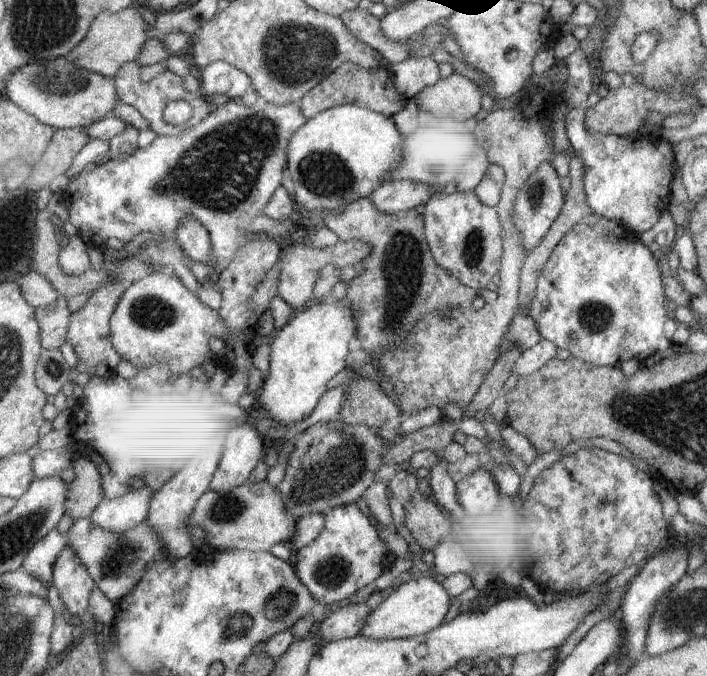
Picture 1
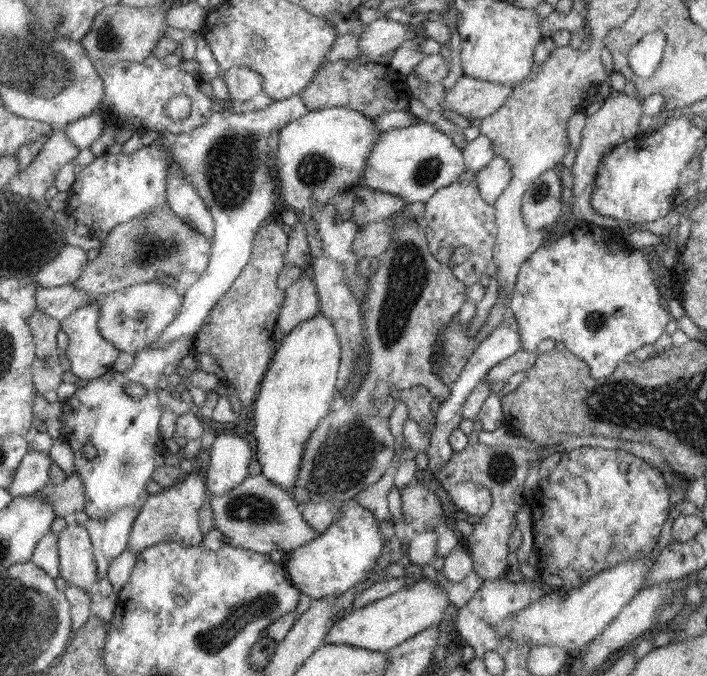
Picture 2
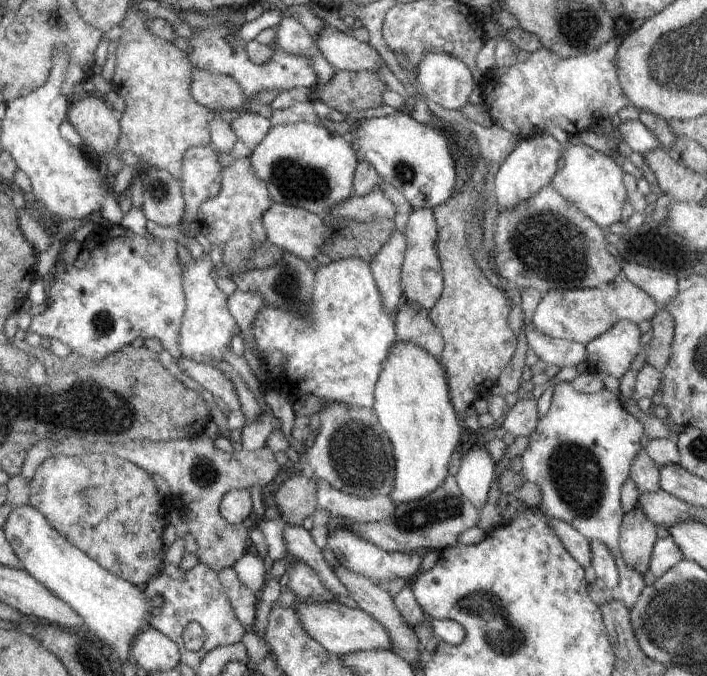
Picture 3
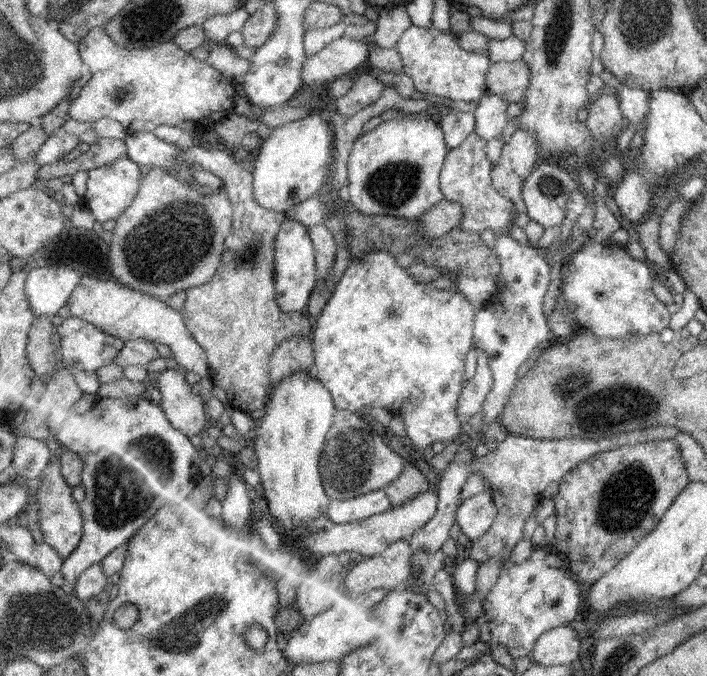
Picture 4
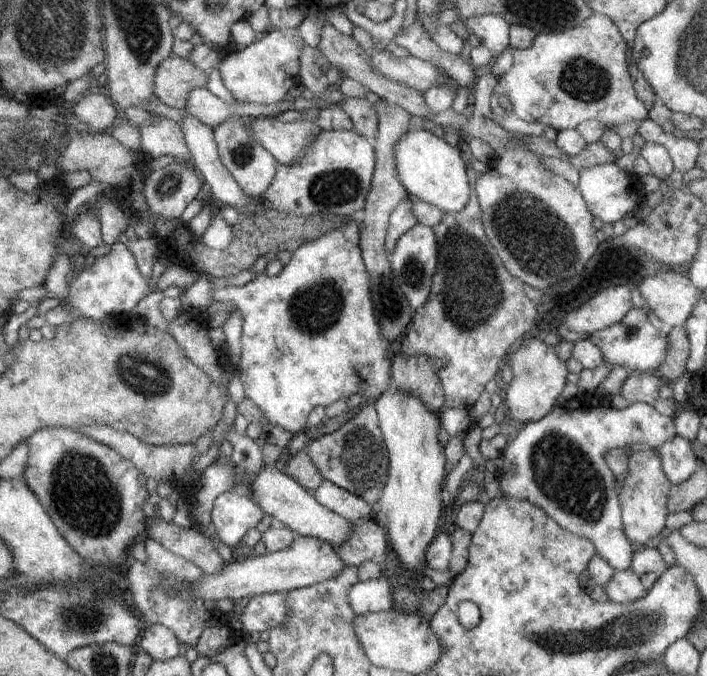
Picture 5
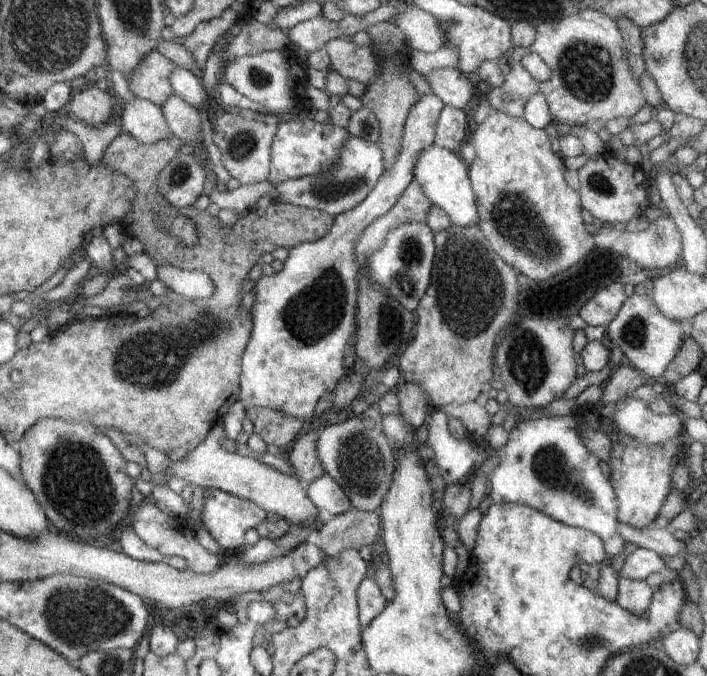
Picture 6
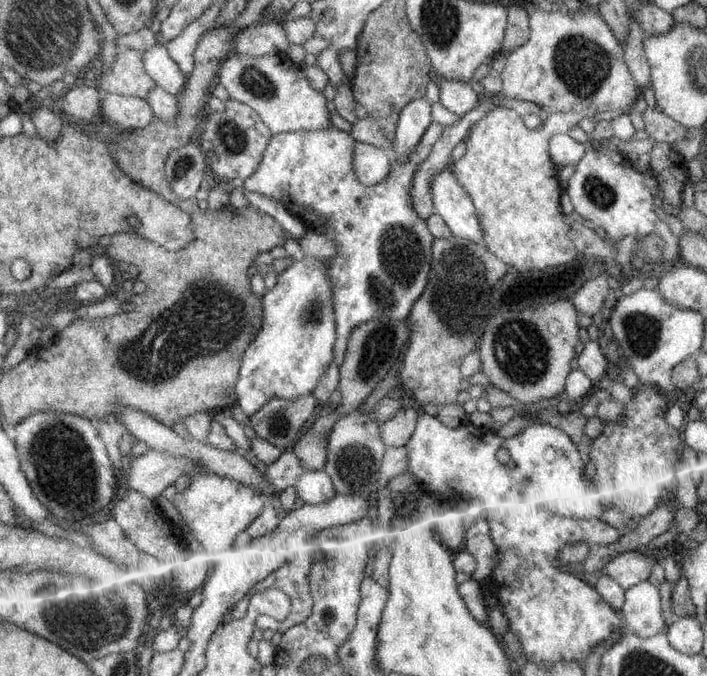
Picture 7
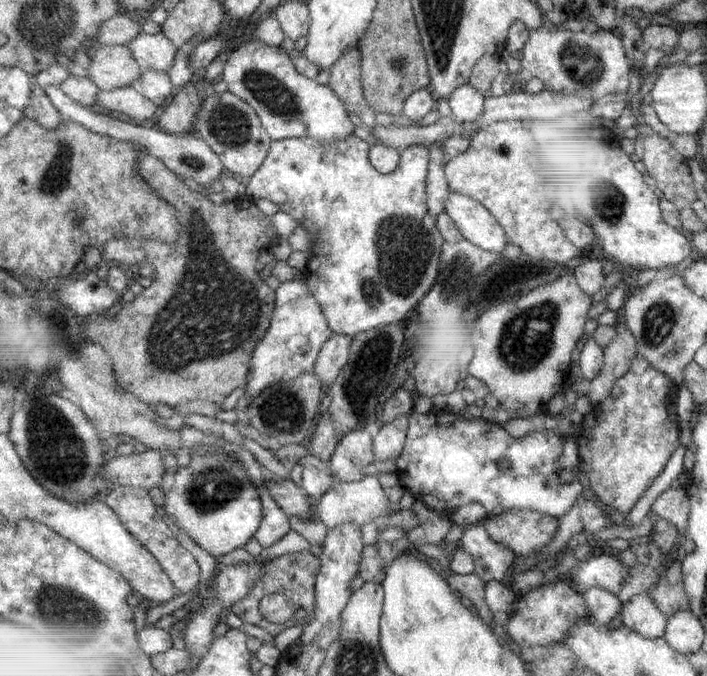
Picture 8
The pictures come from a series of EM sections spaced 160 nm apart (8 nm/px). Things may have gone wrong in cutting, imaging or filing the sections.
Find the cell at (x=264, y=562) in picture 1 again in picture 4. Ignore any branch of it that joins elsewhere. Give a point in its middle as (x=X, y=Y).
(x=195, y=593)

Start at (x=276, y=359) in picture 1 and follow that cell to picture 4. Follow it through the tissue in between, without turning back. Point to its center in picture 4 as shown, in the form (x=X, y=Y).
(x=288, y=441)

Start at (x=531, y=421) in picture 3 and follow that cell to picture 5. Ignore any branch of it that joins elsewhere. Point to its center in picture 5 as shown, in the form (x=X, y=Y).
(x=539, y=376)

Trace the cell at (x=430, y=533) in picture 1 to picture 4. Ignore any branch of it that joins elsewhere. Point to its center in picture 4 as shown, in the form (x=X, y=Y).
(x=410, y=482)

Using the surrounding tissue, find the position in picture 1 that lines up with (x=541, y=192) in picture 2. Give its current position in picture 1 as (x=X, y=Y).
(x=543, y=189)

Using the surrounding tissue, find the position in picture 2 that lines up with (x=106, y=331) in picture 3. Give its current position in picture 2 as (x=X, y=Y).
(x=595, y=331)

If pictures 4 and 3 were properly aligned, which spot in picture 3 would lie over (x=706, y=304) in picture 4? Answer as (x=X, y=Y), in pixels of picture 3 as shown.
(x=12, y=305)

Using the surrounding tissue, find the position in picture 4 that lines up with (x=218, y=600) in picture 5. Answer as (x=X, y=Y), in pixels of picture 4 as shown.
(x=493, y=602)

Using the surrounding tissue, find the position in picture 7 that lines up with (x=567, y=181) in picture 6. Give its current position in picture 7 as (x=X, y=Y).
(x=563, y=182)

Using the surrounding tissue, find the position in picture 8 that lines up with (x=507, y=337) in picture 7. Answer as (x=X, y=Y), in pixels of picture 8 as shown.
(x=508, y=333)

